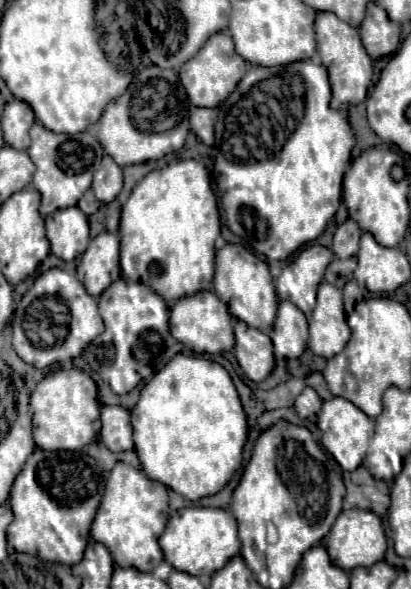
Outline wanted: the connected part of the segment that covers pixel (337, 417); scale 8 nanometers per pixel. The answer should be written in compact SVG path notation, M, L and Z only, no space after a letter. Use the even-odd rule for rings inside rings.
M333 397L329 401L323 401L319 419L317 419L317 427L321 429L323 437L321 437L321 445L337 459L337 463L345 469L345 471L355 471L369 447L369 439L373 437L375 431L375 423L371 417L367 417L359 407L355 407L351 401L343 399L343 397Z

